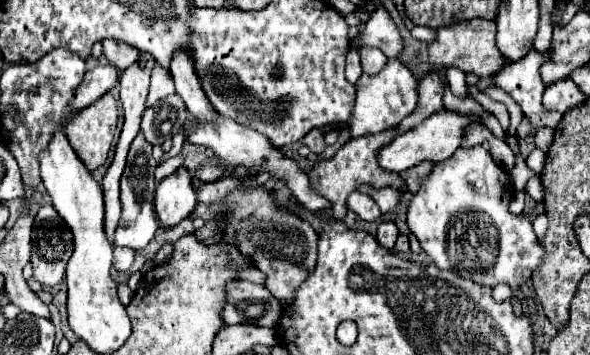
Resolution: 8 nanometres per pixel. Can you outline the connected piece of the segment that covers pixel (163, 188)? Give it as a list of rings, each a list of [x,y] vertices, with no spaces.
[[[184,167],[158,183],[154,207],[162,227],[174,227],[182,219],[192,215],[196,207],[196,193],[192,185],[192,175]]]

